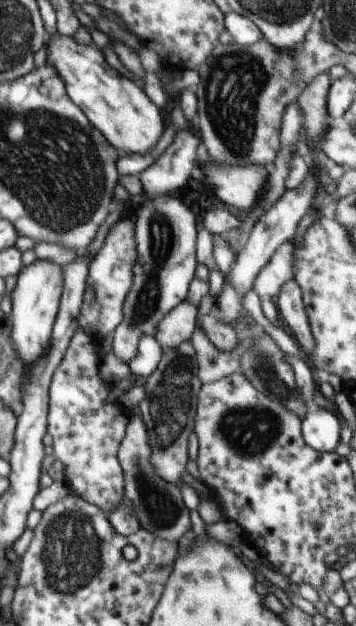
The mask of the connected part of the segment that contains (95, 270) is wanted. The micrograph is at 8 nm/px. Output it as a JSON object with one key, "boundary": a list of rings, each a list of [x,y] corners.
{"boundary":[[[130,218],[119,219],[111,226],[103,247],[89,268],[89,276],[82,302],[82,312],[78,316],[78,326],[90,331],[90,336],[104,339],[110,332],[115,333],[124,321],[124,304],[135,285],[135,266],[139,261],[136,242],[136,222]]]}

